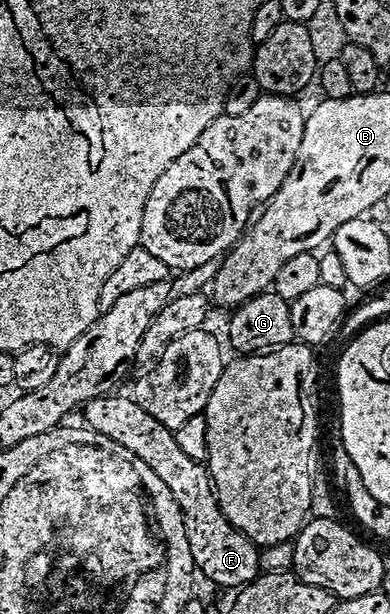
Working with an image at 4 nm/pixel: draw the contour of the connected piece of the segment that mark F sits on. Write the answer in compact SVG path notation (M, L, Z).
M105 395L87 401L82 407L83 424L98 435L106 435L106 439L114 439L114 443L122 443L126 451L134 451L134 455L138 455L138 459L142 459L142 463L166 483L184 516L192 563L199 572L201 569L214 584L232 590L255 581L261 572L260 549L225 519L216 500L212 479L208 476L207 464L190 459L190 455L178 447L175 432L158 423L150 411L142 411L135 396L116 396Z

